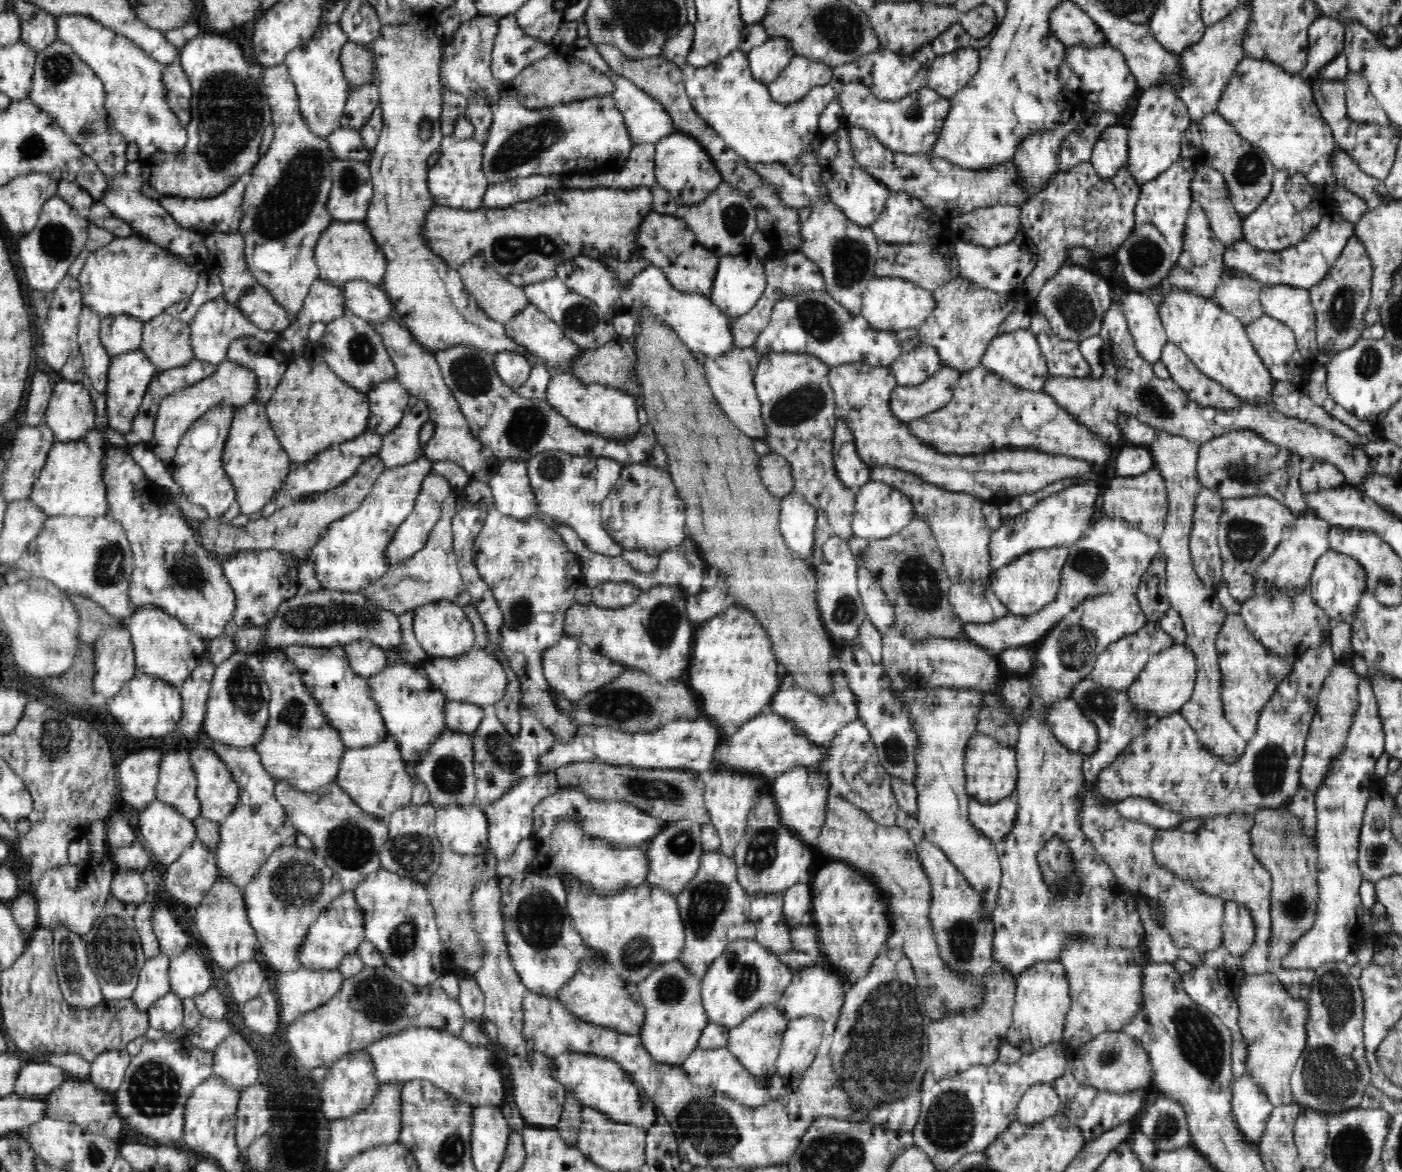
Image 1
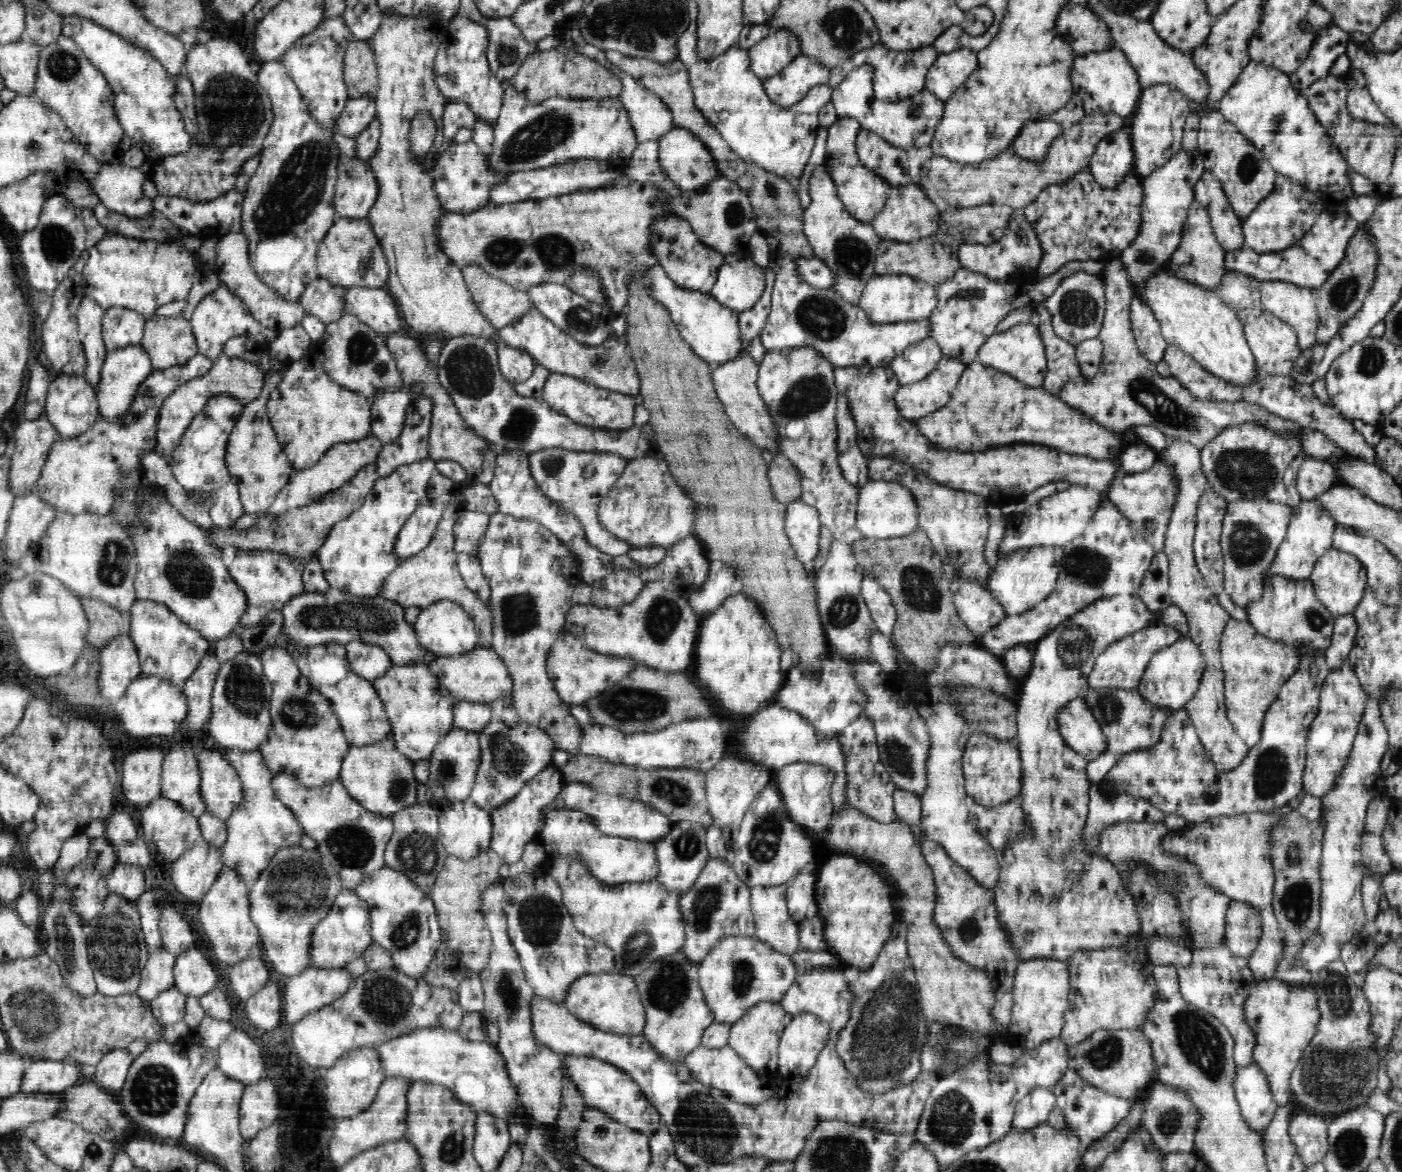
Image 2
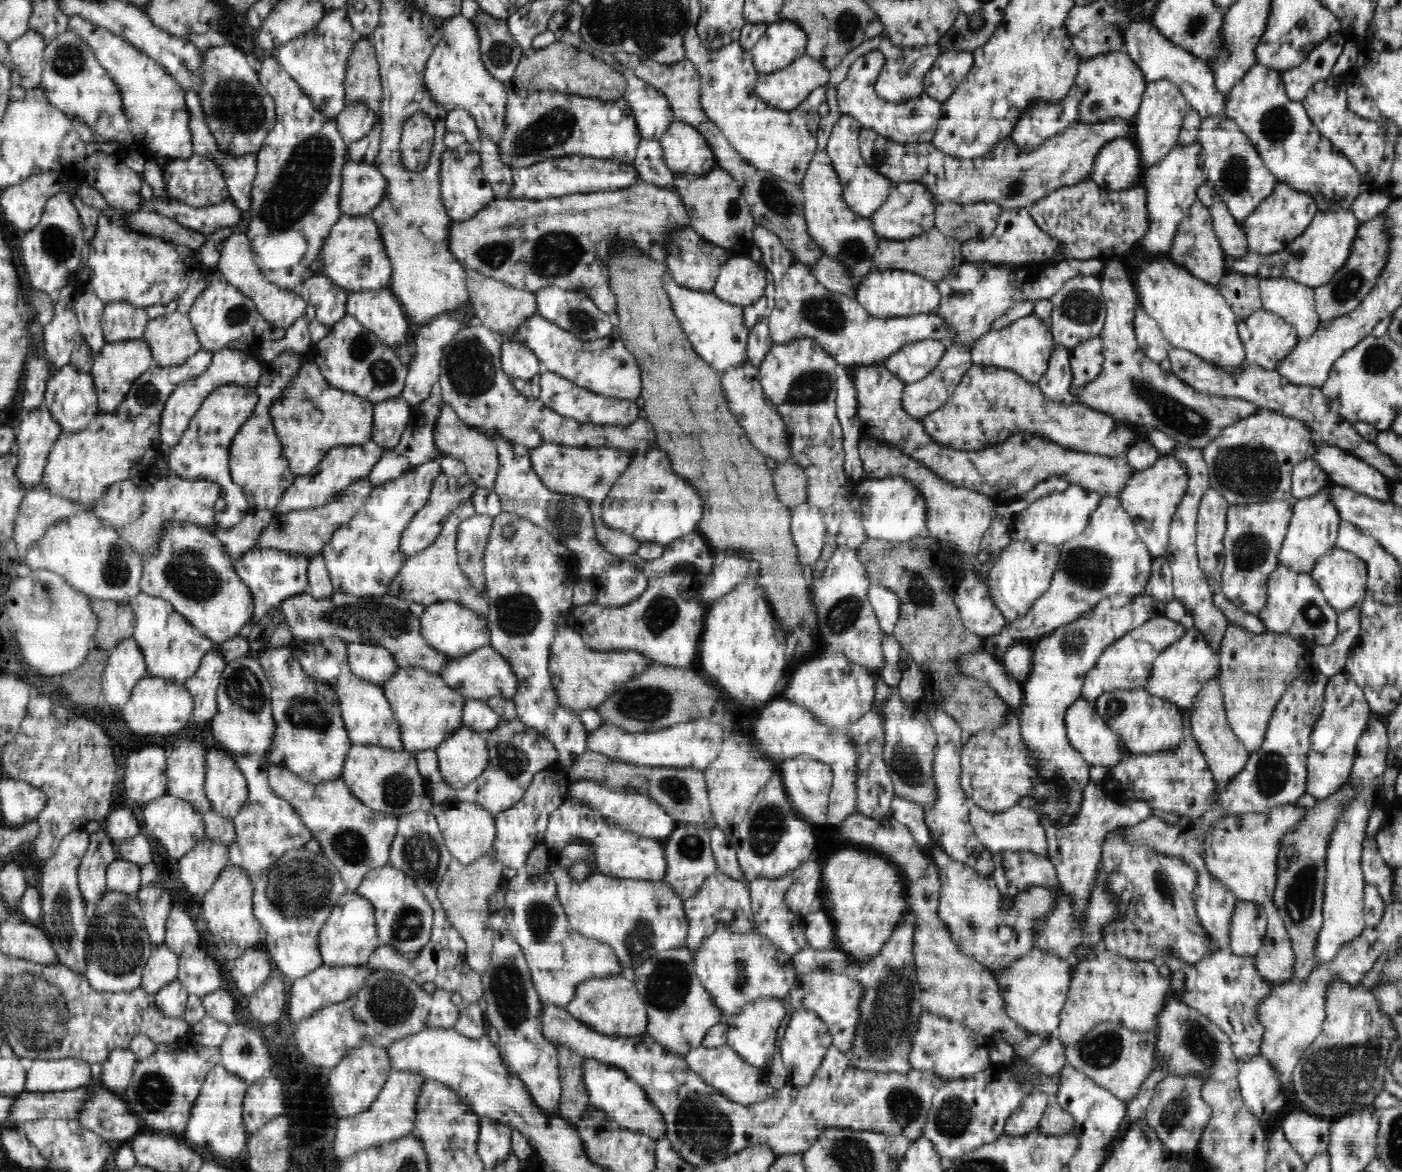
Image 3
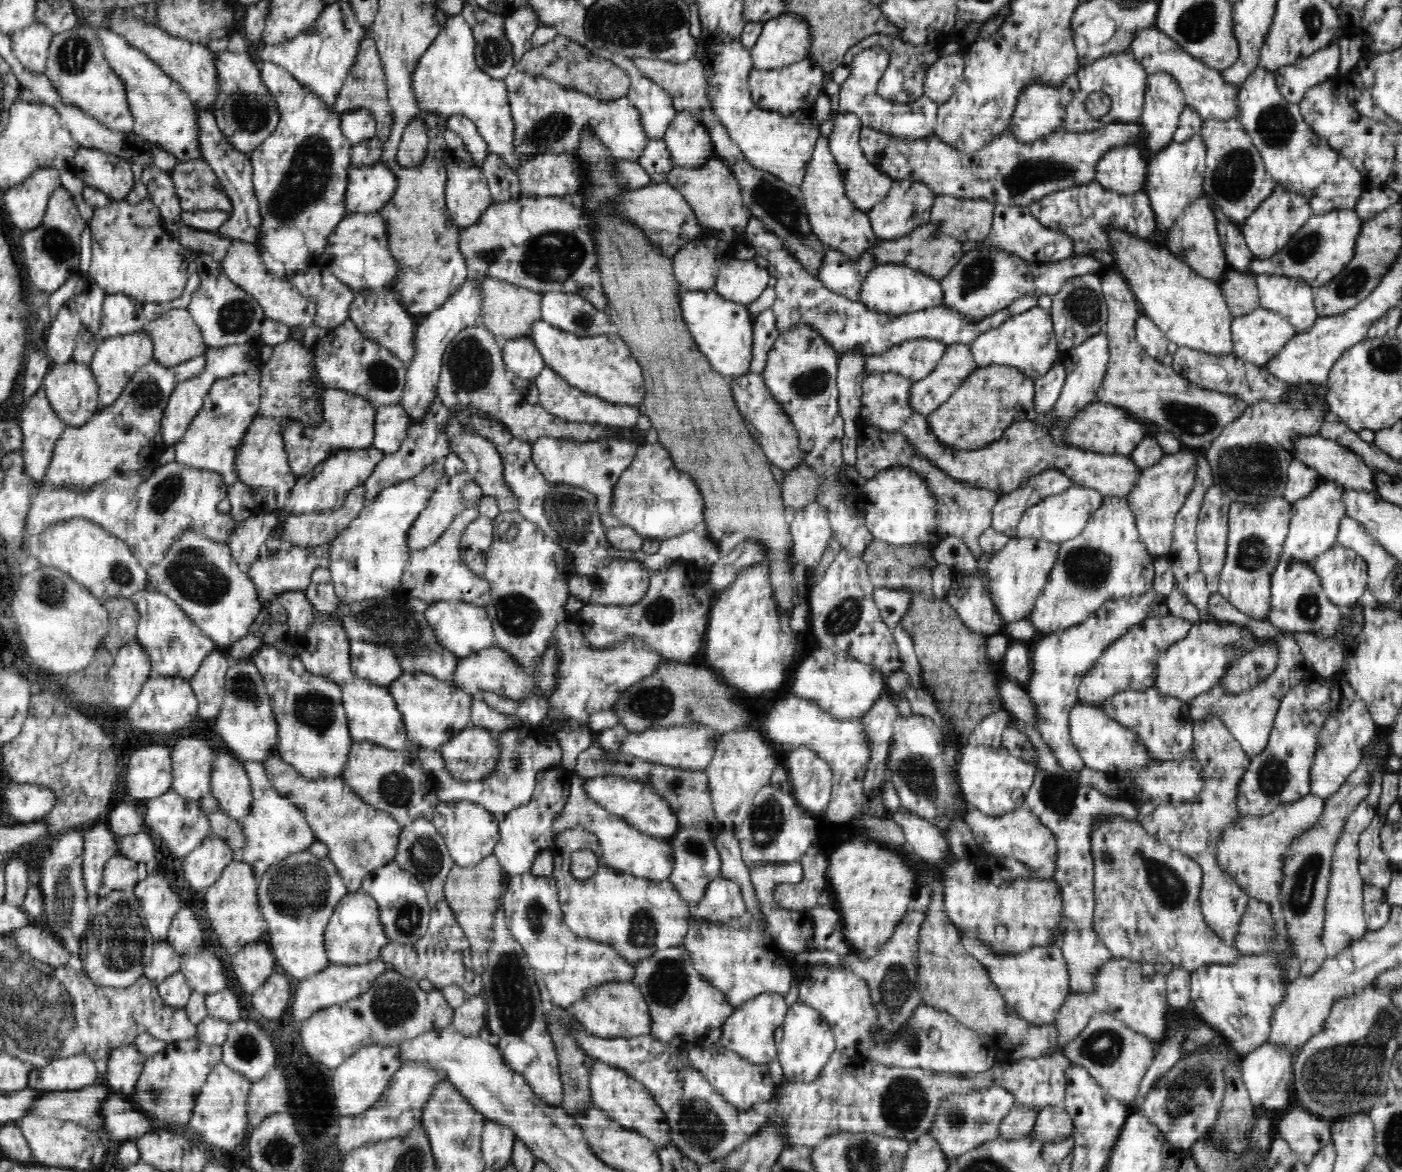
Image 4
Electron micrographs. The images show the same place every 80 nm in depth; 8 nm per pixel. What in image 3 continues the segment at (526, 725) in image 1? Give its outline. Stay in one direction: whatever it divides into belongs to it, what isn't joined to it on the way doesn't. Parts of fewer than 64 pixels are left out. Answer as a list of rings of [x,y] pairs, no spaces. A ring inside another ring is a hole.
[[[518,719],[499,722],[493,731],[487,733],[487,750],[489,753],[486,770],[469,785],[454,789],[447,784],[439,772],[439,760],[435,750],[422,750],[415,753],[420,774],[429,782],[435,803],[442,801],[468,801],[478,803],[496,817],[499,812],[513,807],[526,794],[533,776],[541,770],[548,769],[559,760],[559,752],[553,742],[539,730],[524,725]]]

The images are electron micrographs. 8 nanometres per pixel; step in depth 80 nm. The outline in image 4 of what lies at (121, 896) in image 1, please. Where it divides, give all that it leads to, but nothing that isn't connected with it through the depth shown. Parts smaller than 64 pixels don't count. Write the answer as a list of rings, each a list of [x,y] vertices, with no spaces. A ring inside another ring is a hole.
[[[120,854],[110,858],[106,862],[102,874],[104,886],[108,886],[113,891],[132,891],[138,882],[138,874],[136,873],[138,863]]]

